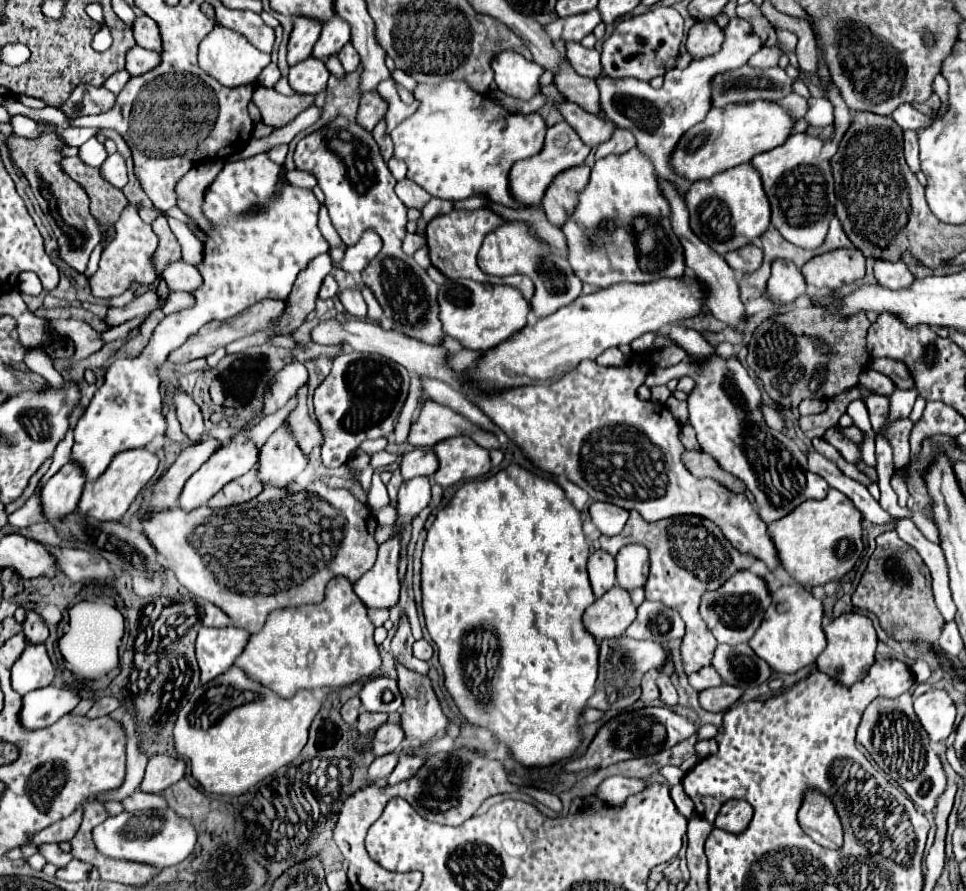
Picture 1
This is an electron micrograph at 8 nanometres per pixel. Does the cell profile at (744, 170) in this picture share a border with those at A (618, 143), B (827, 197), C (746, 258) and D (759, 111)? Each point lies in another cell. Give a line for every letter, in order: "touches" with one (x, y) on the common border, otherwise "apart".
A: apart
B: touches (764, 190)
C: touches (738, 248)
D: touches (720, 172)

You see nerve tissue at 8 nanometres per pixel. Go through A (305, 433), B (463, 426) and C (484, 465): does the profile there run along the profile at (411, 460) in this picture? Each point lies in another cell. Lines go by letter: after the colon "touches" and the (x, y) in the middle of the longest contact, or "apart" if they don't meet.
A: apart
B: touches (421, 448)
C: touches (437, 460)

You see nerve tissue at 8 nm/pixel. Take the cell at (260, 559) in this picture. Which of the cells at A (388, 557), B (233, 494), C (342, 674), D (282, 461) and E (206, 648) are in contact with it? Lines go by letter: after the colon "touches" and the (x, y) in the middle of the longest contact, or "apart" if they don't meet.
A: touches (371, 567)
B: touches (235, 504)
C: touches (305, 604)
D: touches (279, 485)
E: touches (241, 628)

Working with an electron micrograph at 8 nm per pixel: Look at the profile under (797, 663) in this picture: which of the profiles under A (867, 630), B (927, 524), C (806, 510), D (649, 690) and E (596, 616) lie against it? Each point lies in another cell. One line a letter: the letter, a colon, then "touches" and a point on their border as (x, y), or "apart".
A: touches (826, 644)
B: apart
C: touches (802, 585)
D: apart
E: apart

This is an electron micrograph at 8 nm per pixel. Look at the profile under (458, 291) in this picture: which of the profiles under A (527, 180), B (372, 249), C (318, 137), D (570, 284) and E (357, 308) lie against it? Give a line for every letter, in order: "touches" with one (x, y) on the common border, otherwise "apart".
A: apart
B: apart
C: touches (438, 312)
D: touches (530, 306)
E: apart

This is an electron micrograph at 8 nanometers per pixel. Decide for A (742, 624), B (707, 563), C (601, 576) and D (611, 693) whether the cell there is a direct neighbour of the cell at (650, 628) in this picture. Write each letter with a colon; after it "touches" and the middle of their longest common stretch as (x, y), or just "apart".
A: apart
B: touches (671, 608)
C: apart
D: touches (644, 639)

